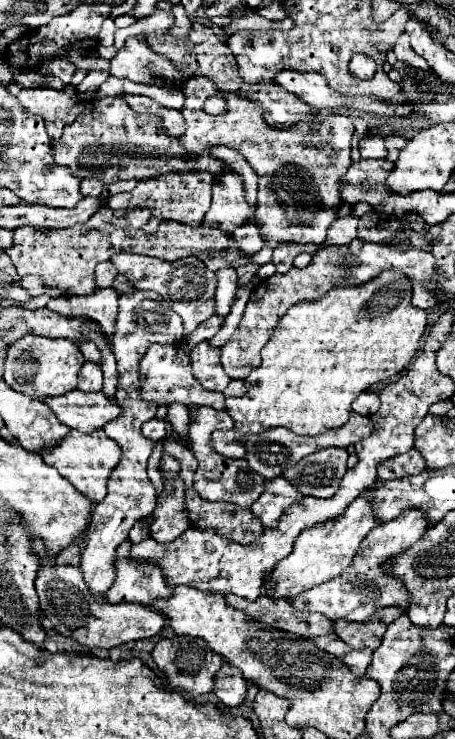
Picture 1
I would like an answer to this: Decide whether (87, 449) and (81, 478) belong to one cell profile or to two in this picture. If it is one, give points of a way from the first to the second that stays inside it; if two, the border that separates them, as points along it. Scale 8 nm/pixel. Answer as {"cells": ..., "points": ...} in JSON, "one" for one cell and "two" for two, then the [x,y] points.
{"cells":"one","points":[[81,465]]}

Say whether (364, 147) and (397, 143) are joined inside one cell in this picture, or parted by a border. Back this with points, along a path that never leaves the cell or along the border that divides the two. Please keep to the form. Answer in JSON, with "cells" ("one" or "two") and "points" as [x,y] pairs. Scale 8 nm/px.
{"cells":"two","points":[[383,137],[385,147],[387,148],[386,158]]}

